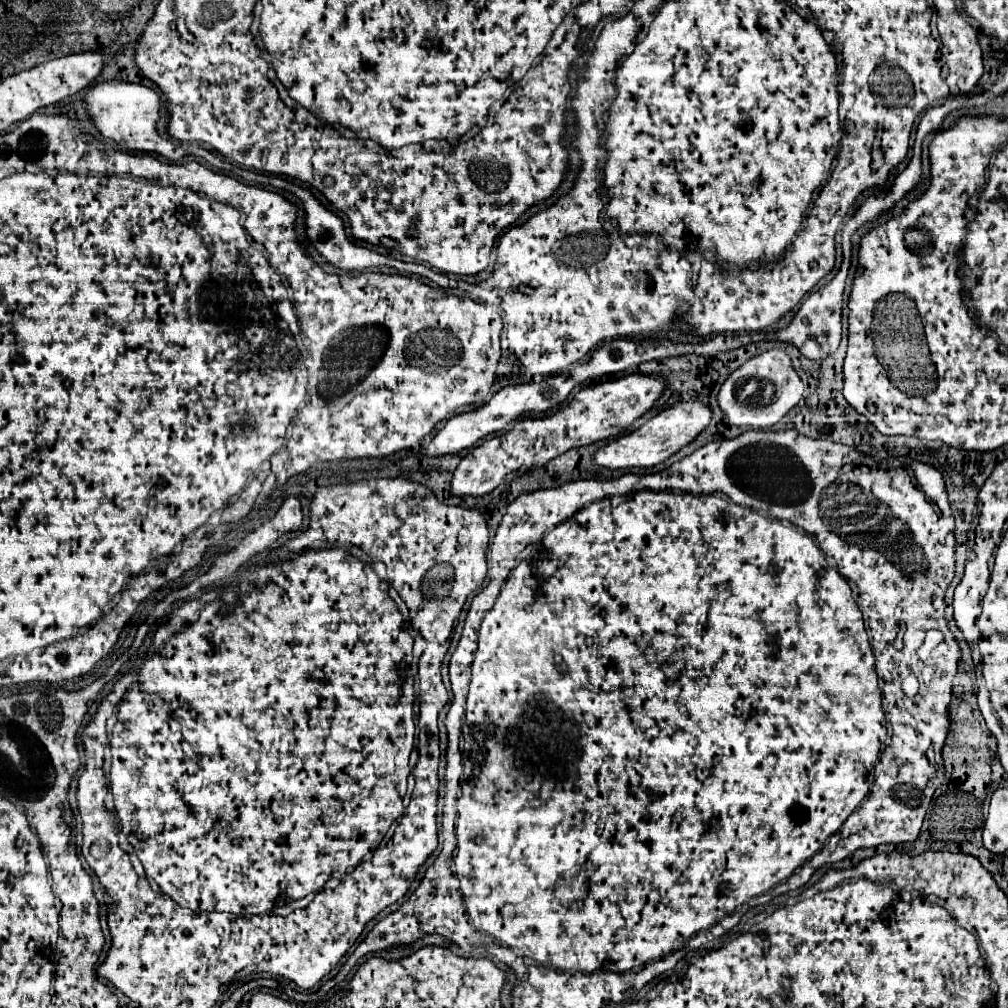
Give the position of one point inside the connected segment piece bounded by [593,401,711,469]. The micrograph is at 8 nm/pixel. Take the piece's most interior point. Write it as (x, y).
(665, 433)

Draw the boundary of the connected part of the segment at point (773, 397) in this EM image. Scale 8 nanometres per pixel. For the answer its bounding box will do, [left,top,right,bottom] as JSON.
[717,349,803,429]

